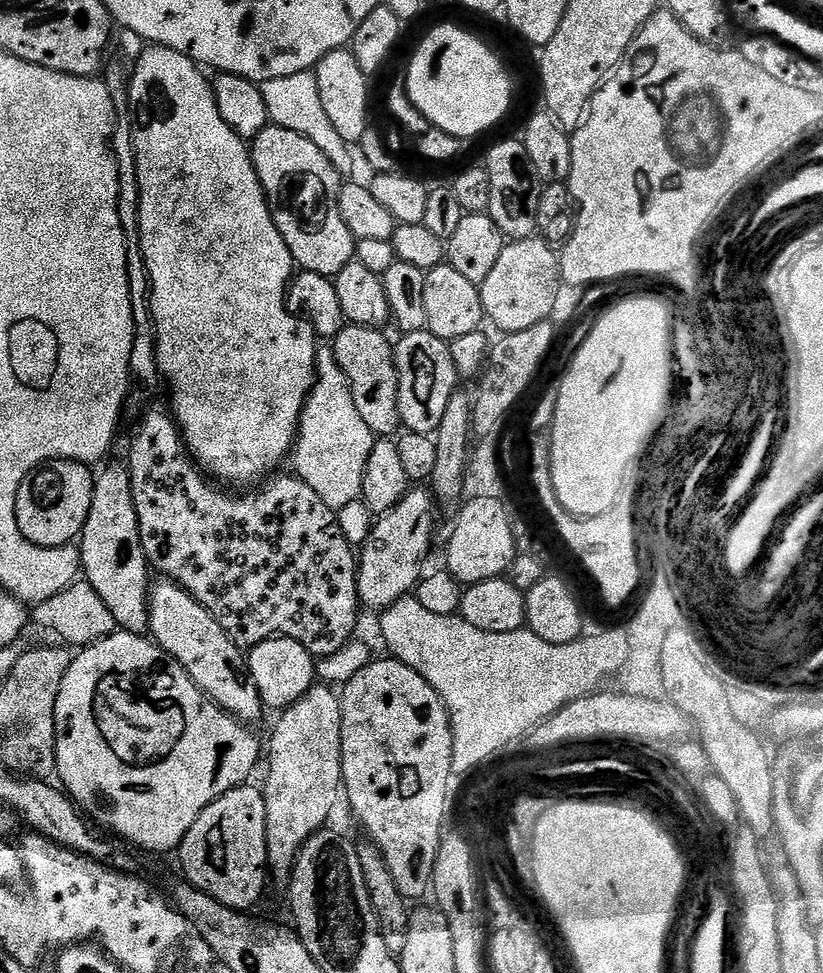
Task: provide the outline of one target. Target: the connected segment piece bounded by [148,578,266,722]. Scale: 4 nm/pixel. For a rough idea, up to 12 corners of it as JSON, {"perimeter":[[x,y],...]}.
{"perimeter":[[173,580],[153,583],[151,639],[222,710],[266,712],[245,653]]}

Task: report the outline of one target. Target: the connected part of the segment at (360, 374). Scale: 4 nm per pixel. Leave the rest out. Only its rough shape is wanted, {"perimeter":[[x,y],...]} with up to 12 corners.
{"perimeter":[[348,324],[330,347],[377,438],[401,427],[393,341]]}

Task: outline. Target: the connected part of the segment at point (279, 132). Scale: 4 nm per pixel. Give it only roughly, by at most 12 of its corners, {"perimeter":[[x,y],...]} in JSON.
{"perimeter":[[294,130],[251,141],[297,269],[356,259],[336,167]]}

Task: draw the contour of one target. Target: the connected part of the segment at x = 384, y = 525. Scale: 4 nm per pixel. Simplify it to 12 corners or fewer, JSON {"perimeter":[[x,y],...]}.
{"perimeter":[[410,490],[359,549],[365,609],[420,583],[432,548],[431,491]]}

